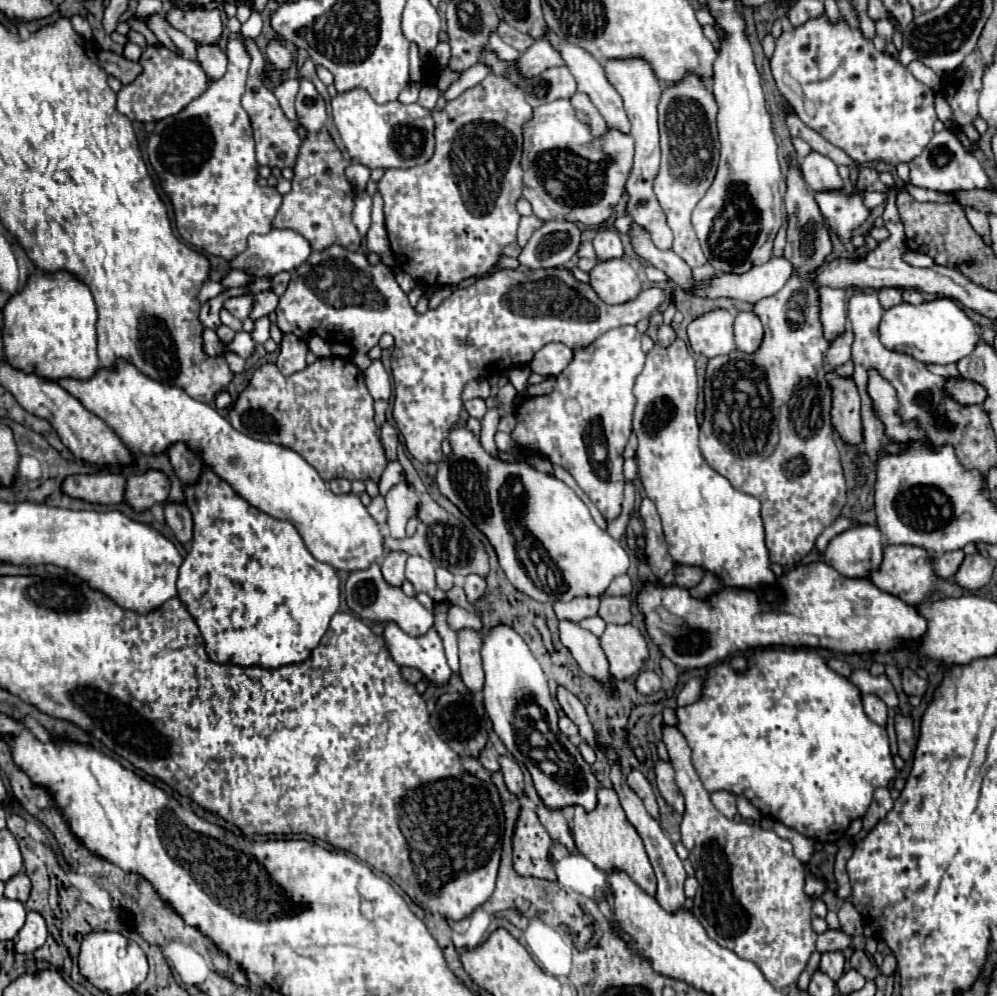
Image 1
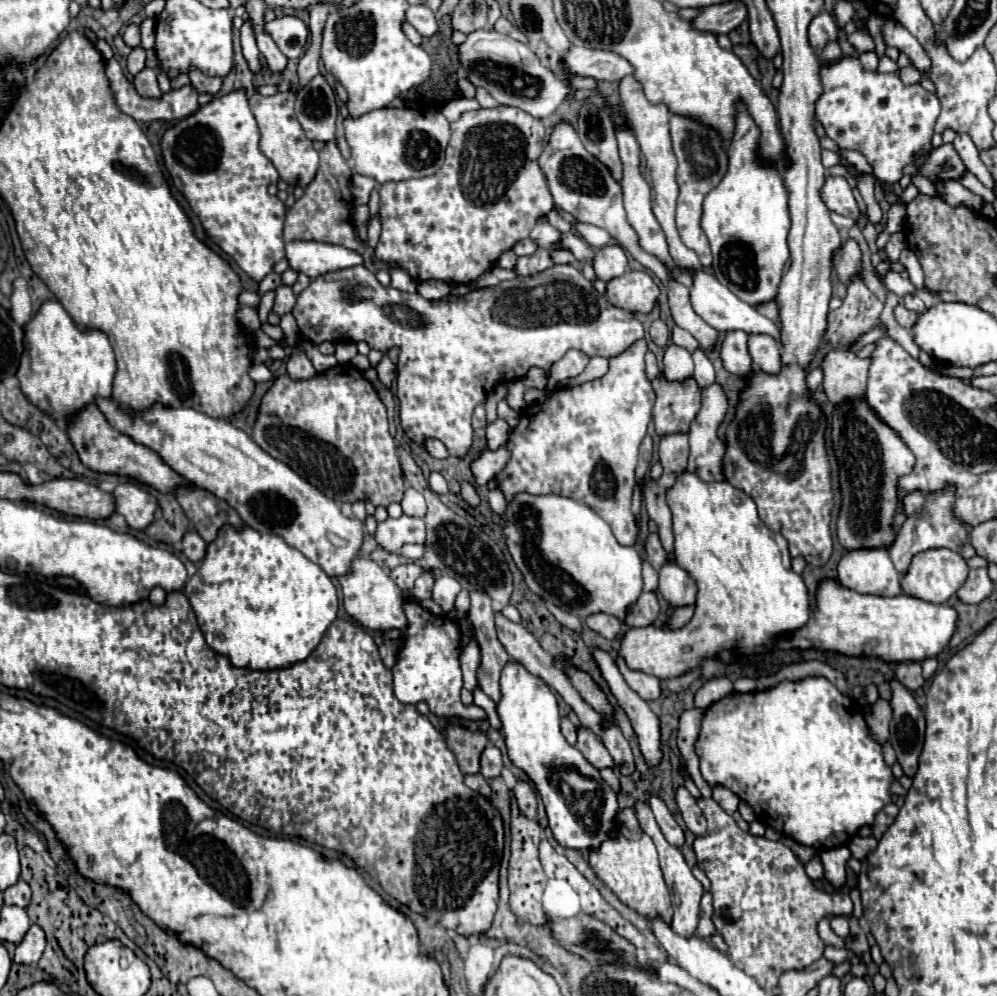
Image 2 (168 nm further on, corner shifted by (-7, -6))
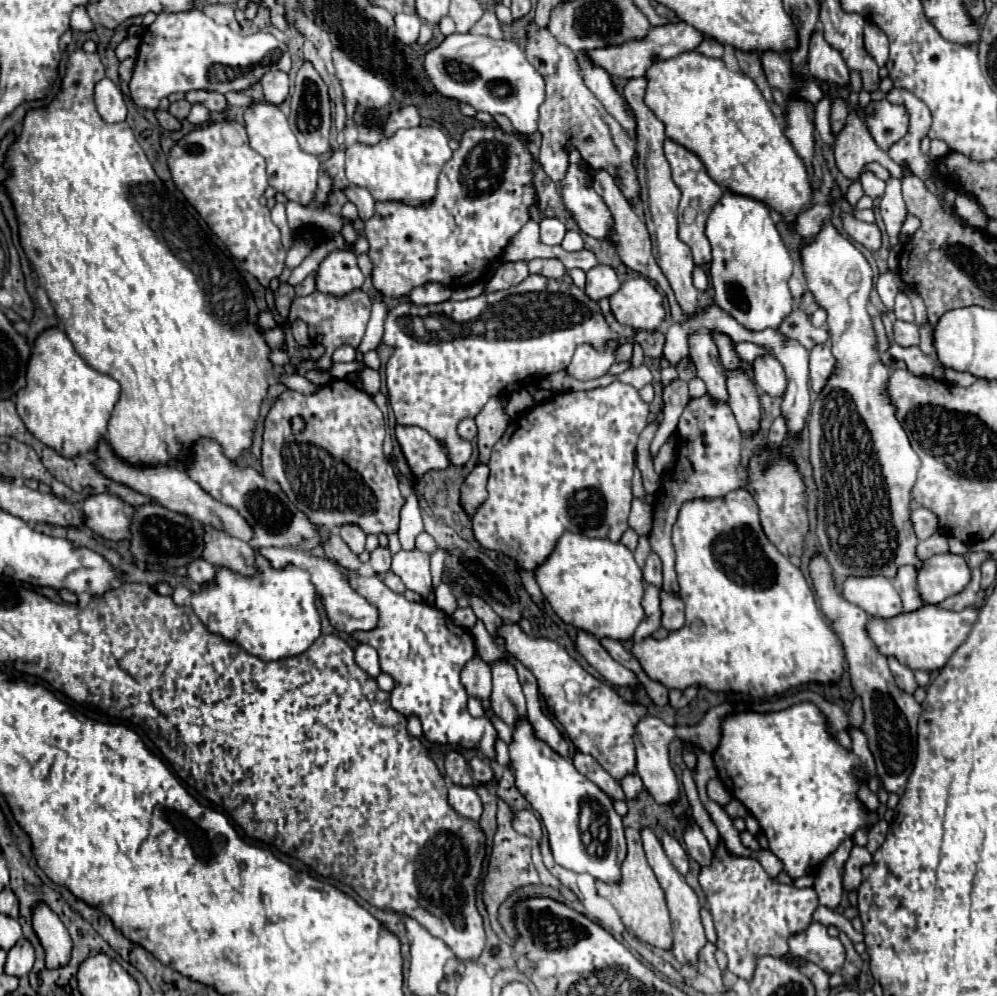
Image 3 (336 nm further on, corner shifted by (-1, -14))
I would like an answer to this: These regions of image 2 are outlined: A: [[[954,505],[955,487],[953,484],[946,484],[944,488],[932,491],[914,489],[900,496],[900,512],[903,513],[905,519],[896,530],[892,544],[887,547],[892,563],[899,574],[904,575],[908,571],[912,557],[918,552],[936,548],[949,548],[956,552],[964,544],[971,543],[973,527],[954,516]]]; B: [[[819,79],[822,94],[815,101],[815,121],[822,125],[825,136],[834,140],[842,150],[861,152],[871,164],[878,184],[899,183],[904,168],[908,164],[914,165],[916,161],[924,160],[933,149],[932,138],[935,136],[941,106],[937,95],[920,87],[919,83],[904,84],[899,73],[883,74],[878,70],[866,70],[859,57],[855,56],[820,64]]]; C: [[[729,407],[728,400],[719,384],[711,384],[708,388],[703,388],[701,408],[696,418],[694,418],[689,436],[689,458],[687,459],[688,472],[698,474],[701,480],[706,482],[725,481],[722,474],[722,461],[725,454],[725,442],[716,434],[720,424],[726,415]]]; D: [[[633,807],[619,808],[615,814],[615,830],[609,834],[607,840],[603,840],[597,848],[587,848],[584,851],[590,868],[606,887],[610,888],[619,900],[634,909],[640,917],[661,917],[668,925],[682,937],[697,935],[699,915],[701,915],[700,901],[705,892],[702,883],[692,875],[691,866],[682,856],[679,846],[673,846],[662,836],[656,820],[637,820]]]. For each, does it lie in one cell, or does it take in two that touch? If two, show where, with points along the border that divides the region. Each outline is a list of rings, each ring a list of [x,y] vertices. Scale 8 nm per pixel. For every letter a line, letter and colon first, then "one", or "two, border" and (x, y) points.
A: one
B: one
C: one
D: two, border (637, 820), (639, 827), (653, 842), (658, 854), (659, 868), (670, 896), (671, 924)

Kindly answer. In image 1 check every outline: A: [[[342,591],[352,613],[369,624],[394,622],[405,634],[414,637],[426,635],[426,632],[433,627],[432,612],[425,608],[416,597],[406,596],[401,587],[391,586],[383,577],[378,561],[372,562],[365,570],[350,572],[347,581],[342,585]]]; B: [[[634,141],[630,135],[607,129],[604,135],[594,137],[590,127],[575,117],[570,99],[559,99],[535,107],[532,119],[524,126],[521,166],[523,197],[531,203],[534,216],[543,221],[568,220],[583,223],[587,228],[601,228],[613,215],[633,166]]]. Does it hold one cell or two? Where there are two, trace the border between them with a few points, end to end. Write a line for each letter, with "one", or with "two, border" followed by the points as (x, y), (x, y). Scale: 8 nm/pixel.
A: one
B: one

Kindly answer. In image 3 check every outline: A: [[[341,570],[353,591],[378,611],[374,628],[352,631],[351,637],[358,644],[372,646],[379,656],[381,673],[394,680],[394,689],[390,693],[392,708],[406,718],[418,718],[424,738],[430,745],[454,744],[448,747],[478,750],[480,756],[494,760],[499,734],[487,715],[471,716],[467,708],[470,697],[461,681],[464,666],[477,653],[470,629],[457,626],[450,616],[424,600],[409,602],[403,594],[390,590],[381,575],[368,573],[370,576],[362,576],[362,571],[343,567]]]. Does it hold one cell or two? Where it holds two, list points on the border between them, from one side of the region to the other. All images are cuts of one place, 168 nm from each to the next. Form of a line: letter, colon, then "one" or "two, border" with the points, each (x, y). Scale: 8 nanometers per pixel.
A: one

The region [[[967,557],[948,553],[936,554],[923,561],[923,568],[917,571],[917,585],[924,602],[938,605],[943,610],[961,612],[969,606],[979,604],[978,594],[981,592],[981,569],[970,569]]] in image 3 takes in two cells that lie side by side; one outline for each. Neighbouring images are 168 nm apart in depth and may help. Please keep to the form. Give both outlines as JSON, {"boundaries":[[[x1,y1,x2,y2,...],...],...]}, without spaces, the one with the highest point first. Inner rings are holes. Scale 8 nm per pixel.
{"boundaries":[[[948,551,924,560,923,568,917,571,922,600,938,605,949,596,962,592,973,577,973,570,968,567,966,558]],[[973,569,973,577,966,585,966,588,962,592,949,596,943,602,939,602,938,607,943,610,953,610,954,612,961,612,969,606,974,606,979,604,978,594,981,592,981,569]]]}

